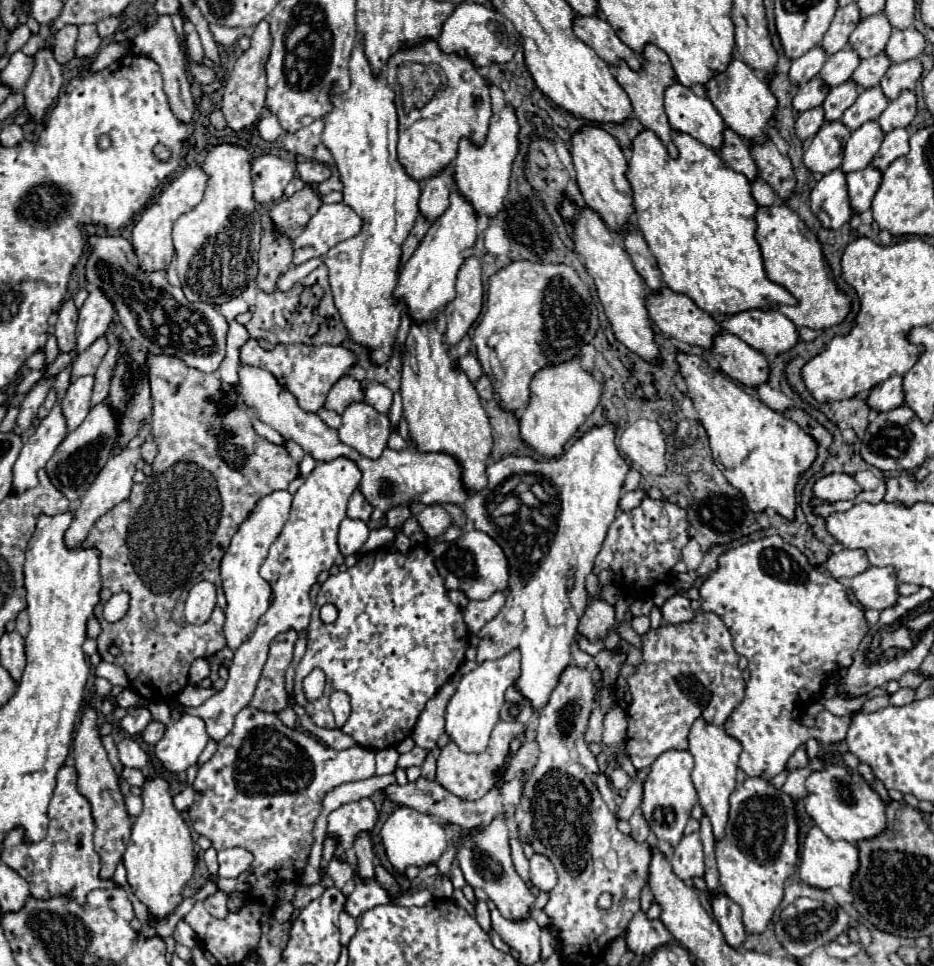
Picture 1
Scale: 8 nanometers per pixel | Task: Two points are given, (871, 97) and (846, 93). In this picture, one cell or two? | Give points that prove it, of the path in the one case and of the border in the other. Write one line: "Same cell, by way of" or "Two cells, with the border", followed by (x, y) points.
Two cells, with the border (841, 120), (844, 112), (858, 99), (861, 89)

